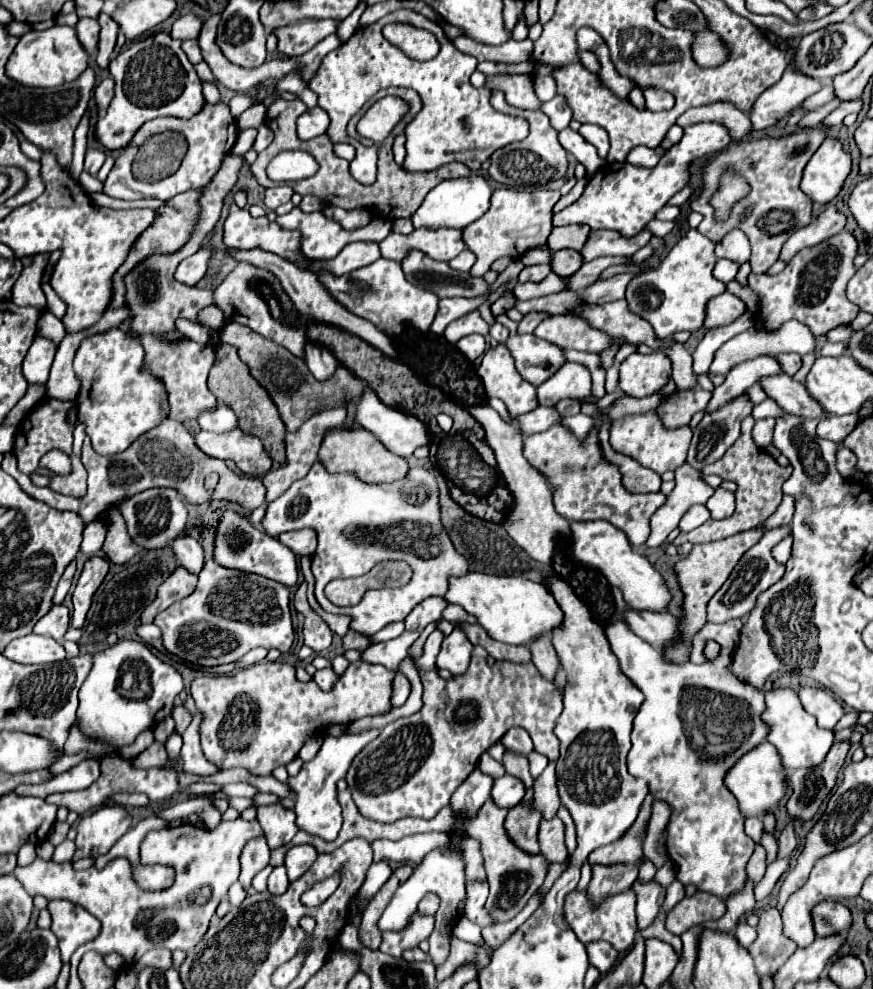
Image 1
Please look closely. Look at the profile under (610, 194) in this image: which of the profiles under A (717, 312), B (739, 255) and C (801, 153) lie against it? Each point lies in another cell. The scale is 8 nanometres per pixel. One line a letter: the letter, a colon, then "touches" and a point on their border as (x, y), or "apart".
A: apart
B: apart
C: touches (724, 148)

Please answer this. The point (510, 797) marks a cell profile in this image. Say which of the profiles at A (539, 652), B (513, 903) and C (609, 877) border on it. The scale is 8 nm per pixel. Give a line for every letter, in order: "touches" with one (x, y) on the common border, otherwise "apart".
A: apart
B: touches (497, 804)
C: apart

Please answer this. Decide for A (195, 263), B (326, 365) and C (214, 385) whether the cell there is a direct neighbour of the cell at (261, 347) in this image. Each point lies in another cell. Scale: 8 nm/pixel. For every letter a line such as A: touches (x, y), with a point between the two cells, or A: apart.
A: apart
B: touches (313, 374)
C: touches (257, 382)

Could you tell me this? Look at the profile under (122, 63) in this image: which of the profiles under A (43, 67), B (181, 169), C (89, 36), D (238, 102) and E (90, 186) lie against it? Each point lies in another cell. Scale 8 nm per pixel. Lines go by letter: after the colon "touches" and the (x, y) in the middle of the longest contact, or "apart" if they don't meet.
A: apart
B: touches (161, 116)
C: apart
D: apart
E: apart

